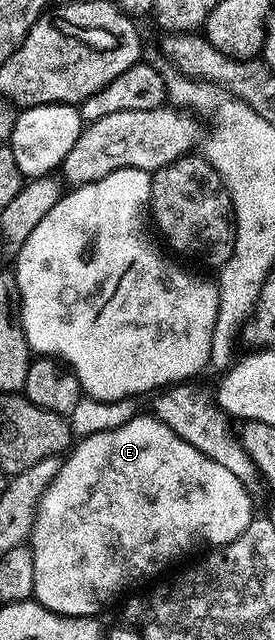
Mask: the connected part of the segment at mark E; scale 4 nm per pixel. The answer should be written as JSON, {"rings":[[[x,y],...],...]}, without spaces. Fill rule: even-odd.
{"rings":[[[139,413],[132,421],[120,425],[120,429],[108,429],[104,433],[92,433],[79,438],[71,446],[68,454],[62,459],[62,467],[56,473],[56,477],[44,489],[38,498],[38,506],[34,508],[34,517],[30,524],[30,535],[28,546],[31,550],[32,573],[36,573],[34,582],[34,599],[40,605],[44,605],[50,611],[55,611],[57,615],[88,615],[97,616],[101,607],[106,607],[121,591],[129,589],[133,583],[138,583],[141,579],[150,579],[153,575],[158,575],[169,563],[177,561],[181,555],[186,555],[189,551],[194,551],[197,547],[221,549],[226,543],[236,541],[244,529],[256,518],[254,503],[250,500],[250,495],[246,492],[246,487],[242,484],[241,474],[238,471],[228,469],[212,457],[200,453],[188,441],[184,441],[168,425],[164,425],[153,414]]]}

